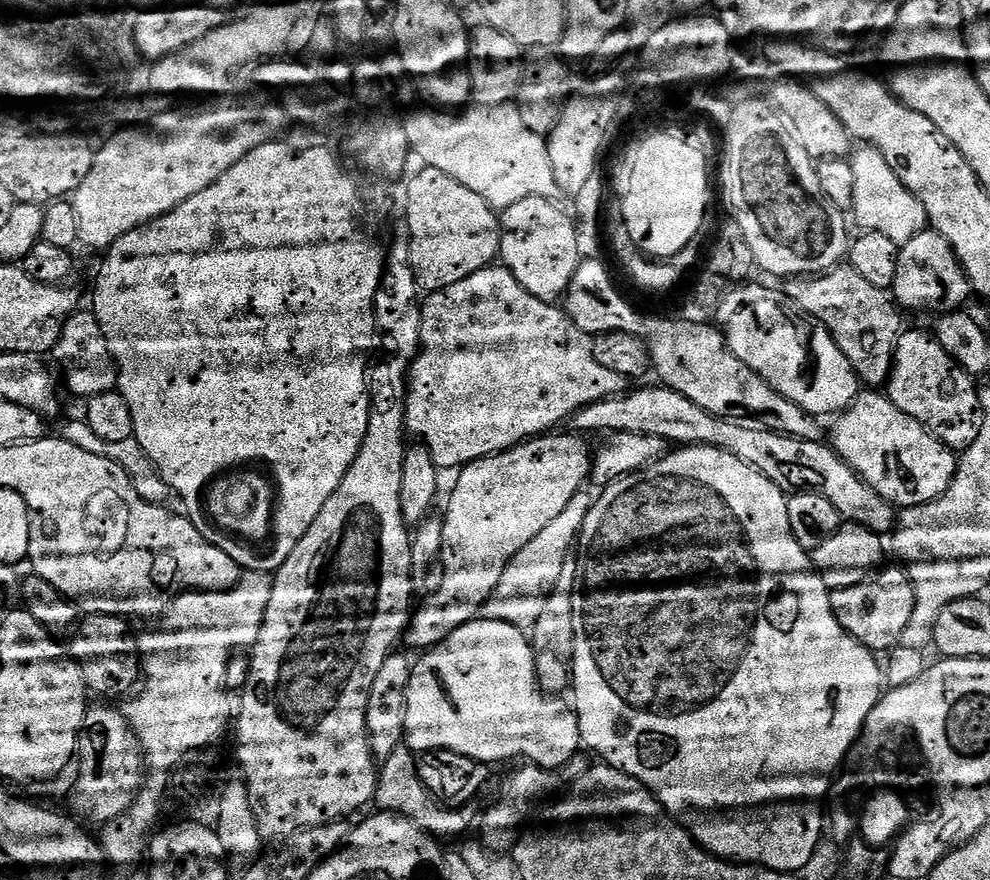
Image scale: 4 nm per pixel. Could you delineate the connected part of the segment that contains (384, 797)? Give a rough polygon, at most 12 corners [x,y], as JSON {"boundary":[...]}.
{"boundary":[[402,746],[379,765],[375,807],[436,838],[466,835],[472,808],[445,806]]}

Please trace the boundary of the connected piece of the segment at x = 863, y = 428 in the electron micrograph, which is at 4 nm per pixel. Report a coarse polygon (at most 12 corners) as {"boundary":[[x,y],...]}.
{"boundary":[[861,391],[831,448],[897,509],[936,500],[957,453]]}

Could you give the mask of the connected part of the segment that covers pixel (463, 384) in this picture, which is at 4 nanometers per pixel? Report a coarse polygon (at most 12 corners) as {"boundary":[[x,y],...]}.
{"boundary":[[503,266],[429,295],[406,428],[459,470],[621,395]]}

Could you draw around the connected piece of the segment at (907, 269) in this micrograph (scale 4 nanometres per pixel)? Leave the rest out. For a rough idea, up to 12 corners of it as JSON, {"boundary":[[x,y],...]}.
{"boundary":[[903,241],[890,292],[901,309],[963,309],[968,275],[950,242]]}

